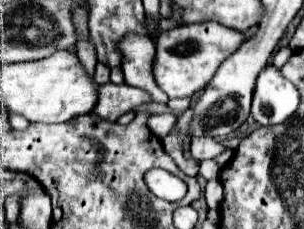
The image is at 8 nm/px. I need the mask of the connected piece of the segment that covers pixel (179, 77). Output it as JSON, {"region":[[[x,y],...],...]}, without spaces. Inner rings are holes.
{"region":[[[214,21],[182,25],[174,31],[164,31],[158,35],[158,61],[154,63],[154,79],[168,93],[168,97],[192,97],[194,93],[206,89],[218,65],[230,57],[242,43],[246,35],[238,29],[226,29]]]}

